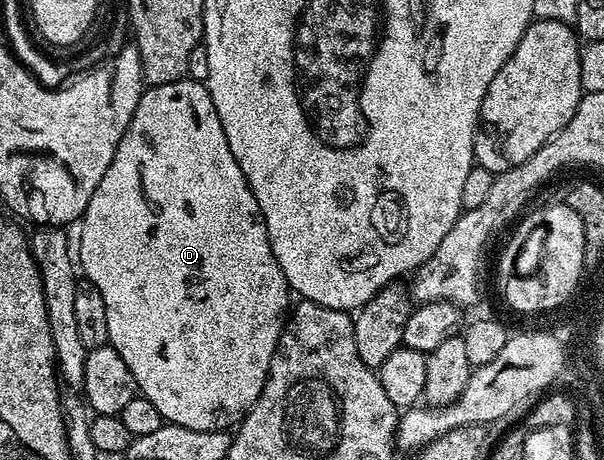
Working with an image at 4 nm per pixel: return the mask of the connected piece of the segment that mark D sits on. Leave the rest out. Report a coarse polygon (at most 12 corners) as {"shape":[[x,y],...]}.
{"shape":[[203,83],[145,87],[78,224],[170,424],[239,425],[290,289]]}

